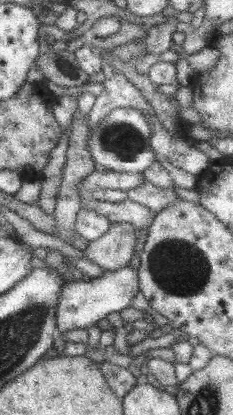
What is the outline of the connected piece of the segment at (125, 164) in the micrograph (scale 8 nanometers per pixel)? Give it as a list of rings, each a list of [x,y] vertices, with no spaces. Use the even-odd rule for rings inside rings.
[[[119,107],[113,109],[93,130],[90,131],[91,137],[88,139],[88,150],[94,163],[103,165],[105,170],[118,172],[142,172],[158,163],[155,152],[149,144],[153,137],[148,119],[144,114],[132,108]]]

